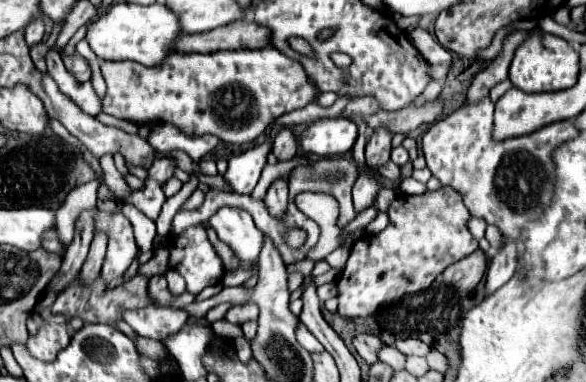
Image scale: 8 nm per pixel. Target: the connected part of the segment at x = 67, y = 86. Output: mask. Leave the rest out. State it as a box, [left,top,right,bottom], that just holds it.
[44,52,102,116]

